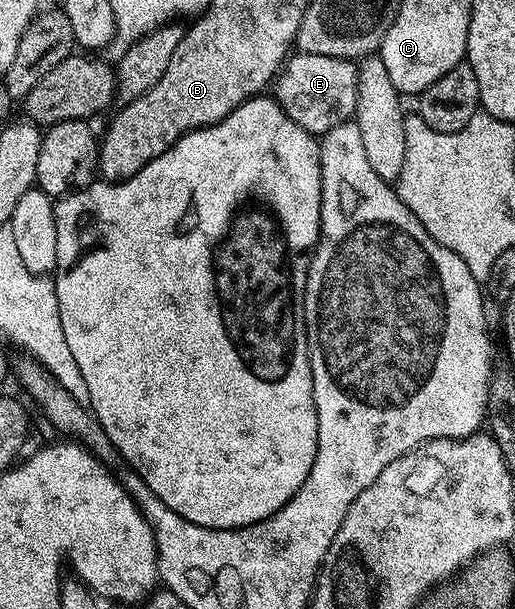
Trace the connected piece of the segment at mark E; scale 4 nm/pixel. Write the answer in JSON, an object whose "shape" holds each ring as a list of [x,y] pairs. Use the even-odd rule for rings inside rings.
{"shape":[[[299,52],[292,55],[278,73],[273,96],[297,126],[312,134],[322,134],[333,130],[333,126],[348,123],[356,115],[358,80],[359,69],[352,61]]]}

